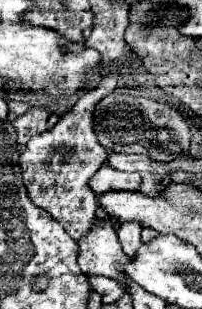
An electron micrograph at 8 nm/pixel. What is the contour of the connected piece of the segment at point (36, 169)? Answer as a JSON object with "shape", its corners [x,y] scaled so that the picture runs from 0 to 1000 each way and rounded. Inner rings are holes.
{"shape":[[[550,236],[540,249],[520,249],[520,262],[500,262],[490,282],[441,288],[421,307],[401,307],[401,320],[361,340],[361,353],[332,359],[262,417],[163,443],[94,515],[144,644],[183,670],[223,676],[272,715],[292,715],[302,735],[371,780],[401,773],[460,728],[480,657],[460,644],[470,625],[441,612],[431,586],[490,553],[490,540],[530,515],[530,489],[480,456],[480,437],[460,424],[460,359],[470,340],[569,288],[579,288],[579,243]],[[302,469],[322,469],[322,482],[302,482]]]}

